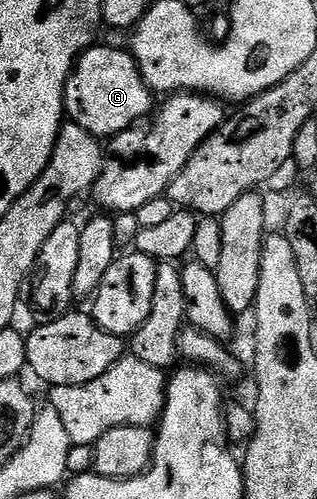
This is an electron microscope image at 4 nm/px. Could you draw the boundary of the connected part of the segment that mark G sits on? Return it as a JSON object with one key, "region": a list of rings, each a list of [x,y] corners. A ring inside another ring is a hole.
{"region":[[[93,46],[86,49],[64,83],[64,111],[67,119],[97,138],[117,136],[143,121],[153,111],[152,99],[152,89],[140,75],[140,68],[131,51],[124,48]]]}

